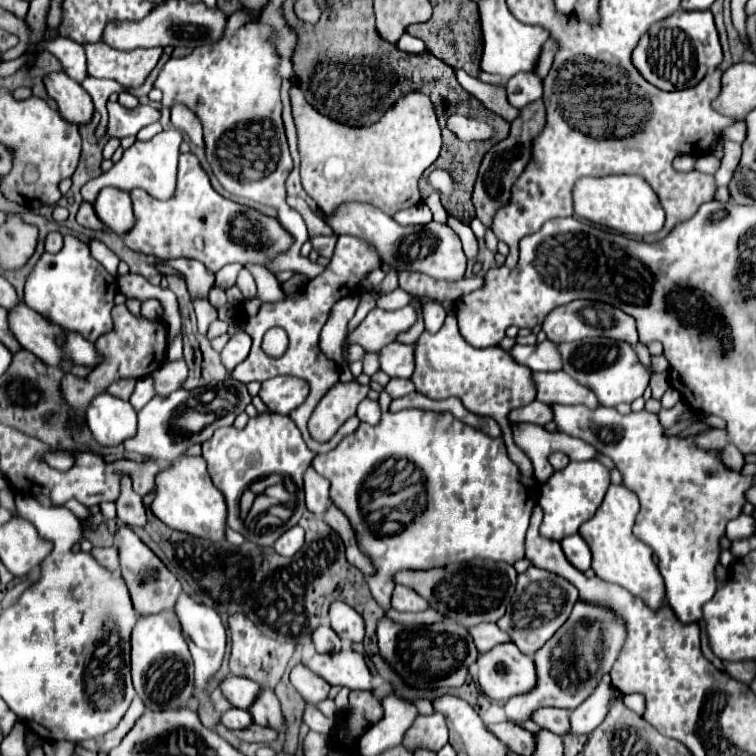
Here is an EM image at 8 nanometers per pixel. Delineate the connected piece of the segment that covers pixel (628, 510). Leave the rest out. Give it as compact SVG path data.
M611 484L607 488L603 504L597 508L595 516L579 528L579 534L593 552L591 568L595 570L595 574L601 580L627 588L633 596L641 598L649 608L661 608L661 602L665 598L661 572L657 570L655 562L651 560L651 548L647 548L647 544L643 544L631 532L637 510L639 510L639 500L637 500L635 492L631 492L623 484L619 484L619 486Z

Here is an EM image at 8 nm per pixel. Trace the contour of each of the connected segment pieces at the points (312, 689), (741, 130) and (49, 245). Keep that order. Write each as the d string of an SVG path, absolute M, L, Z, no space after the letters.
M297 664L291 670L291 684L299 690L299 694L309 704L317 704L317 702L325 700L329 694L329 688L331 688L321 676L315 676L315 672L311 672L305 664Z
M745 122L733 124L733 128L723 130L723 140L733 140L733 142L743 142L745 140Z
M51 232L51 234L47 236L45 250L47 250L47 252L51 252L51 254L55 254L55 252L59 252L59 250L61 250L61 246L63 246L63 236L61 236L59 232Z

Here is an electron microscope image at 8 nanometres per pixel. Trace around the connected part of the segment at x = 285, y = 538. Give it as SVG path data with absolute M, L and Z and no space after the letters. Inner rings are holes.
M293 526L275 542L275 550L281 556L293 556L295 552L299 552L301 546L303 546L303 528L301 526Z

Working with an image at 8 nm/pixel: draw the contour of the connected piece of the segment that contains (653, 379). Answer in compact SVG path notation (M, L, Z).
M664 371L661 373L653 372L650 377L649 387L652 391L652 398L660 400L666 390L670 387L669 372Z

